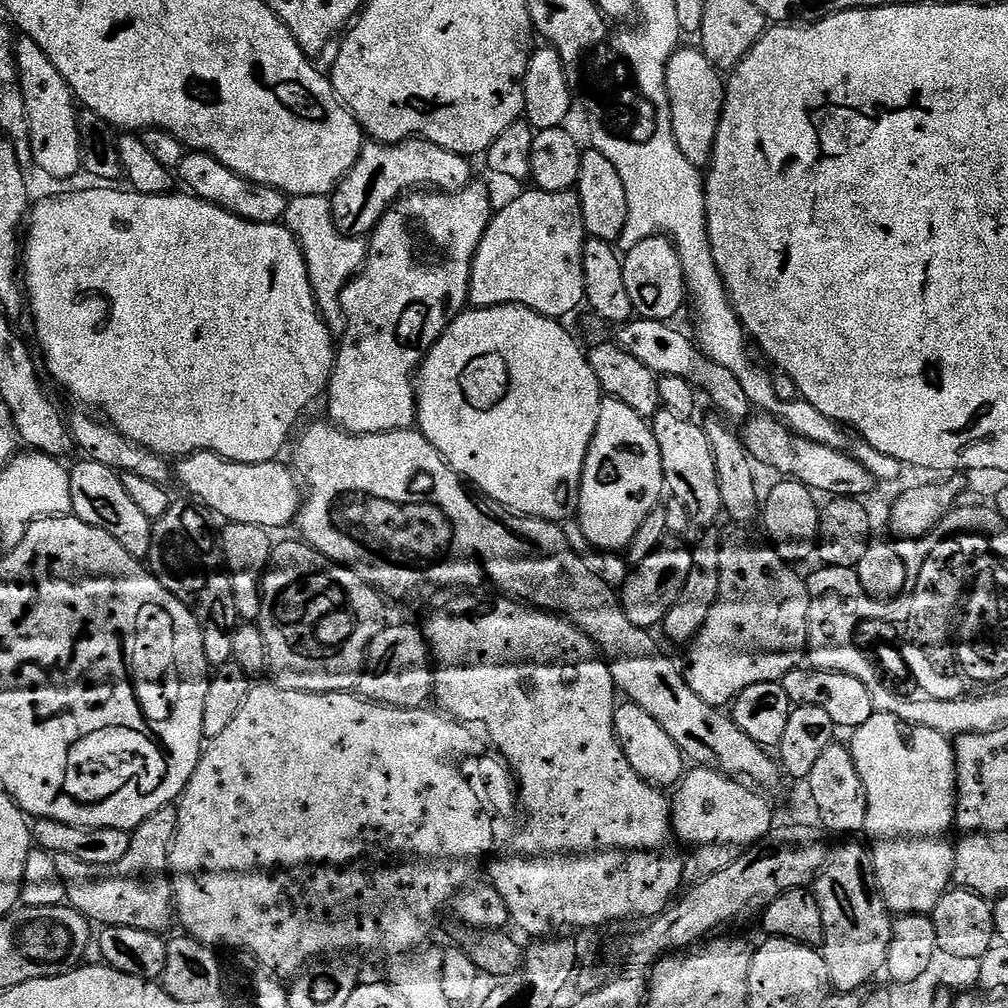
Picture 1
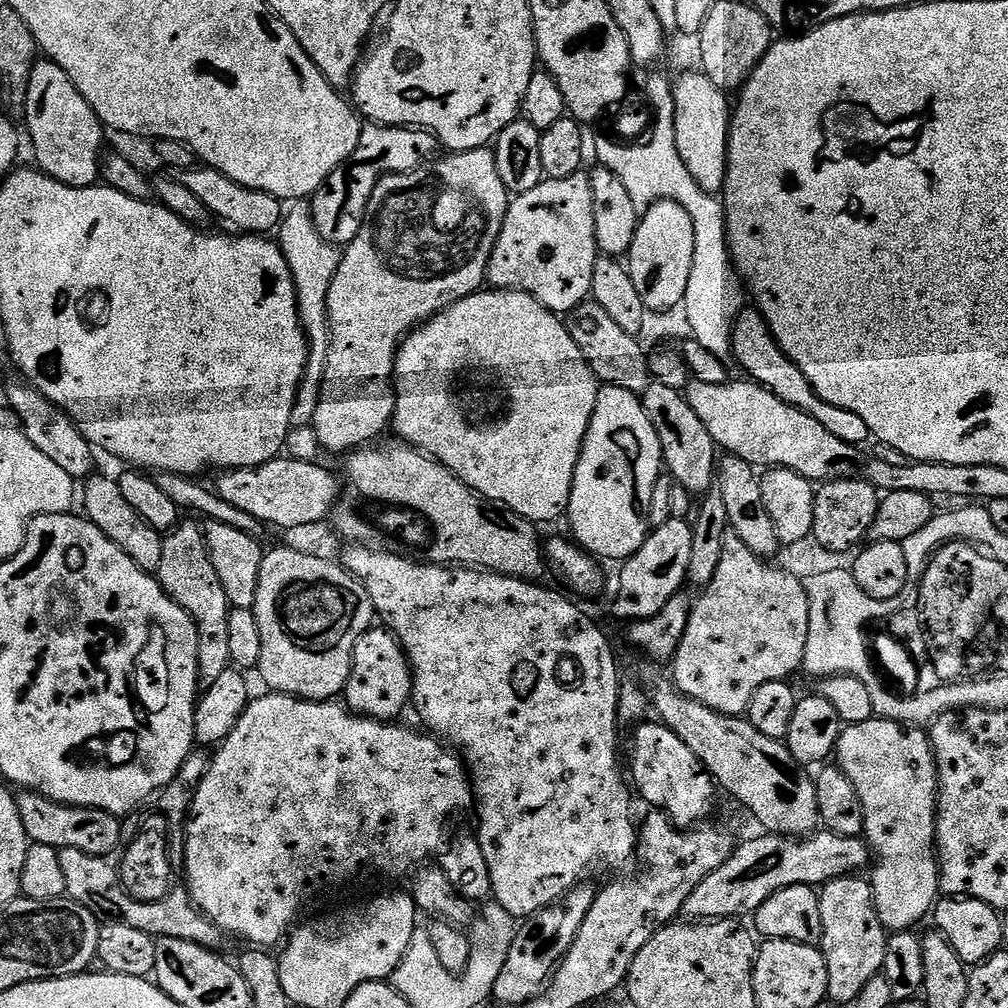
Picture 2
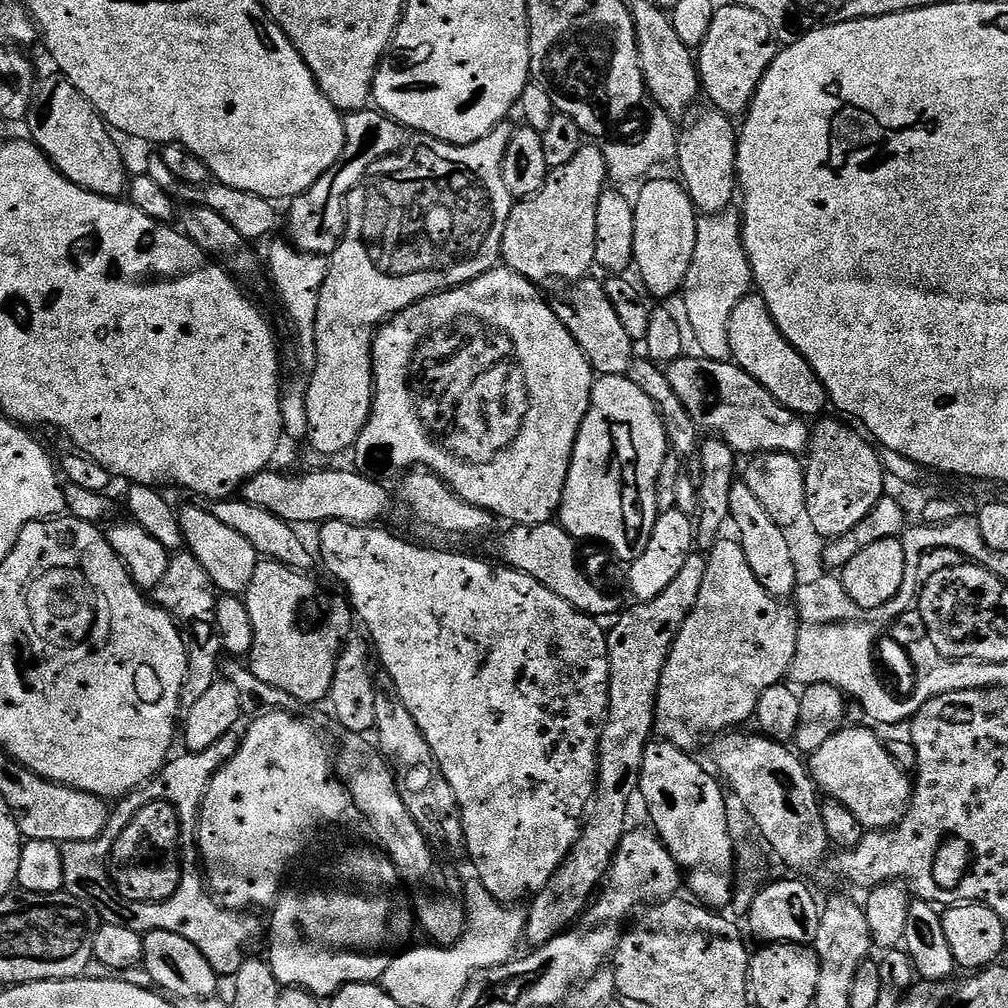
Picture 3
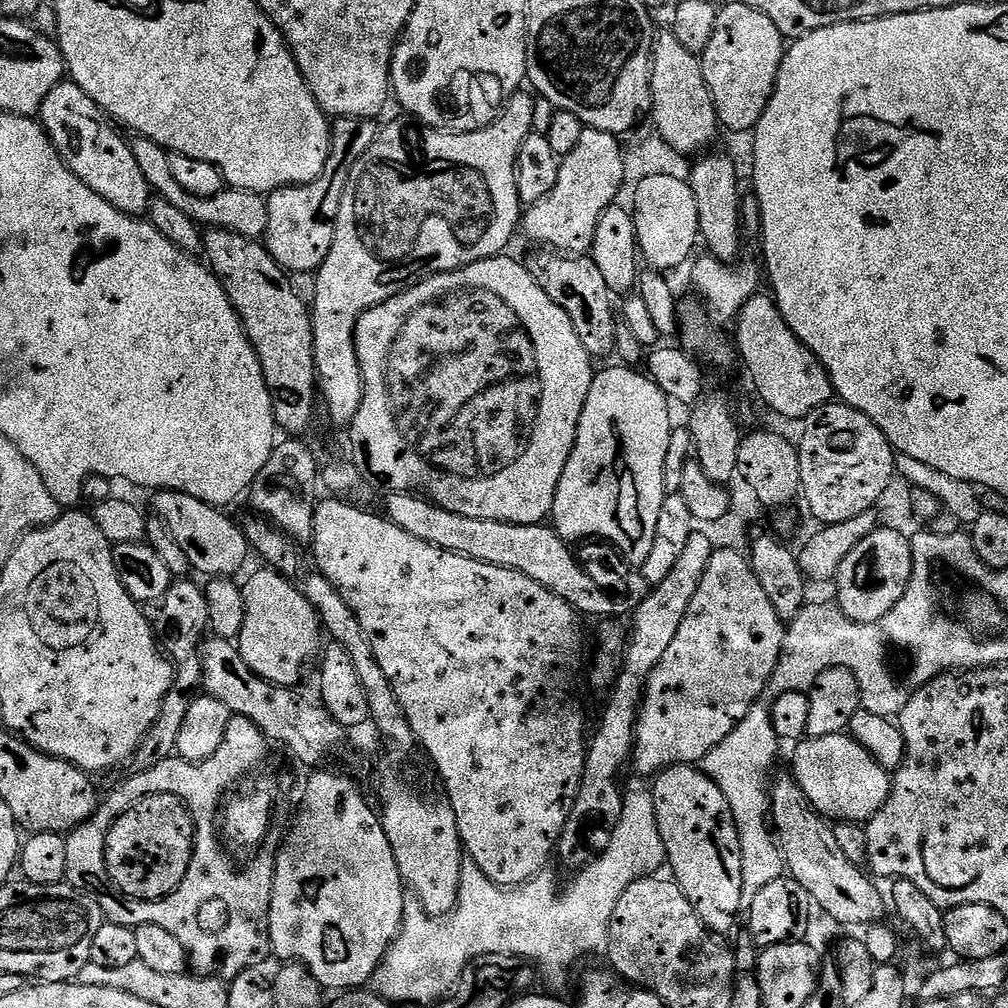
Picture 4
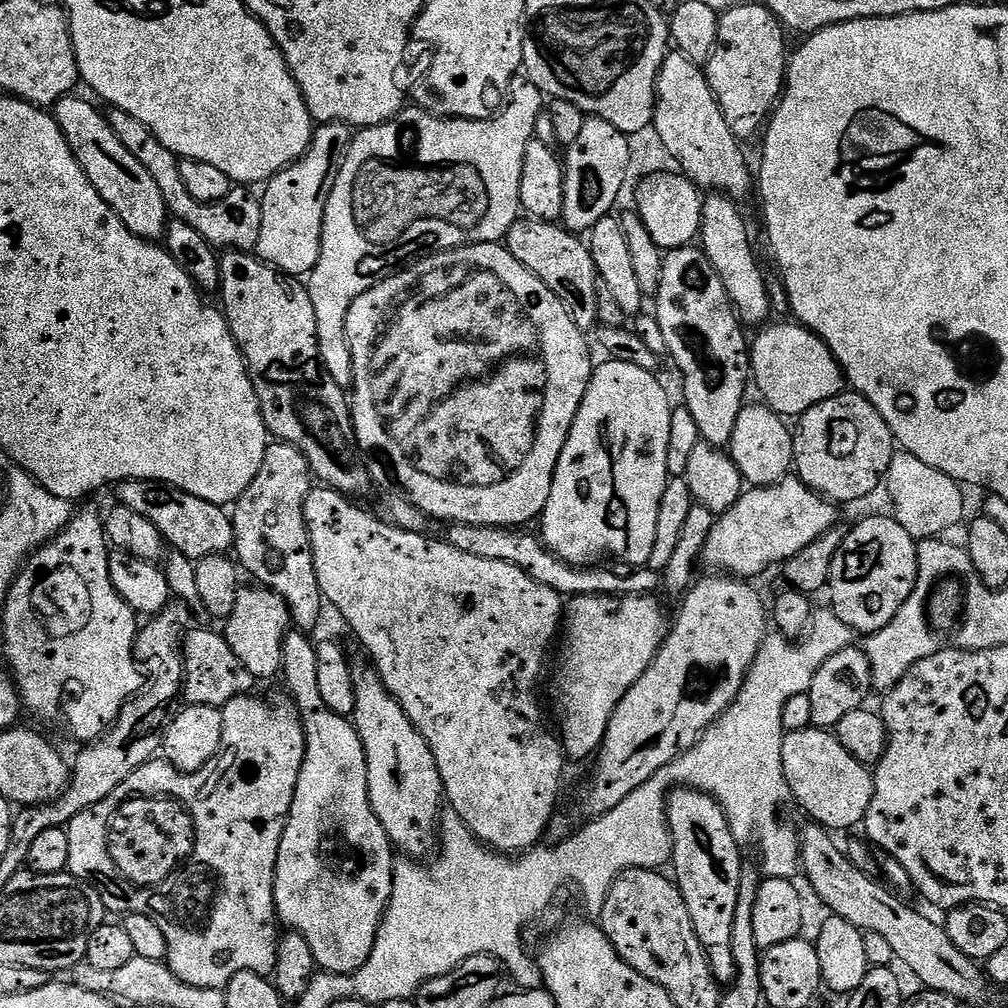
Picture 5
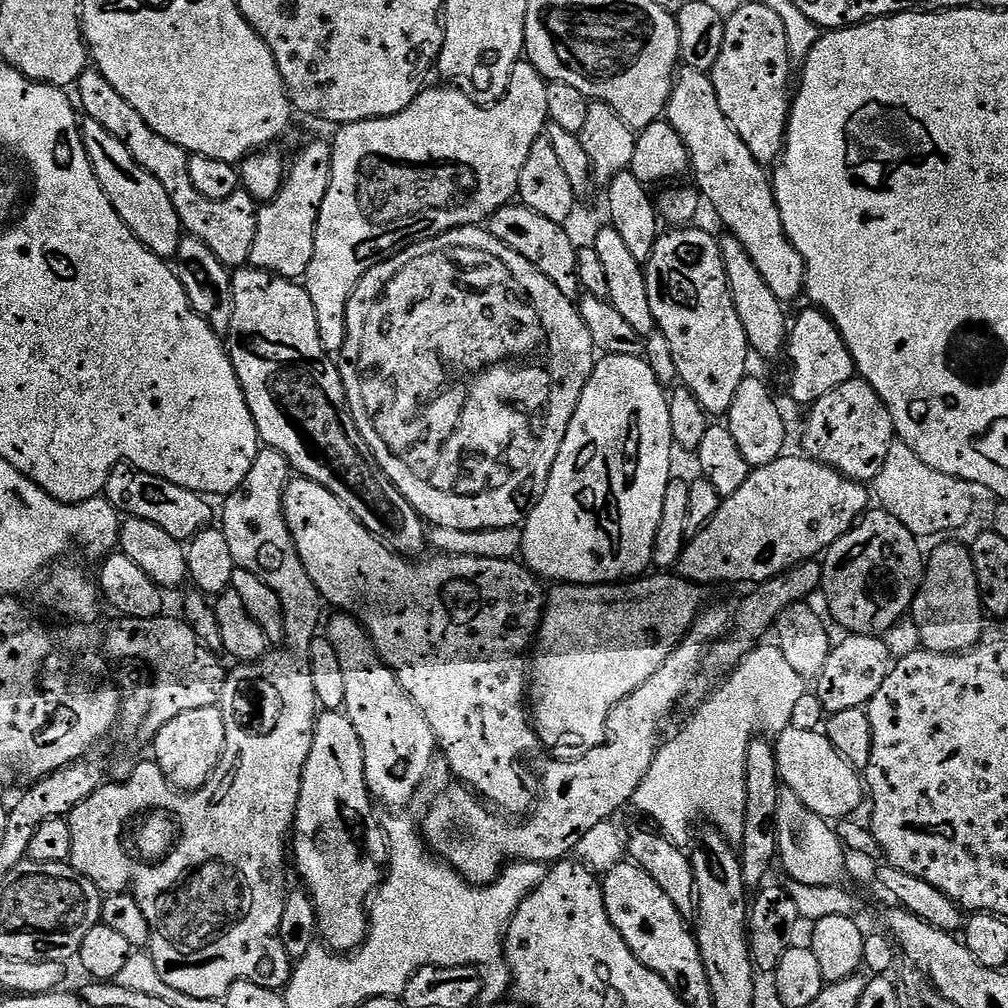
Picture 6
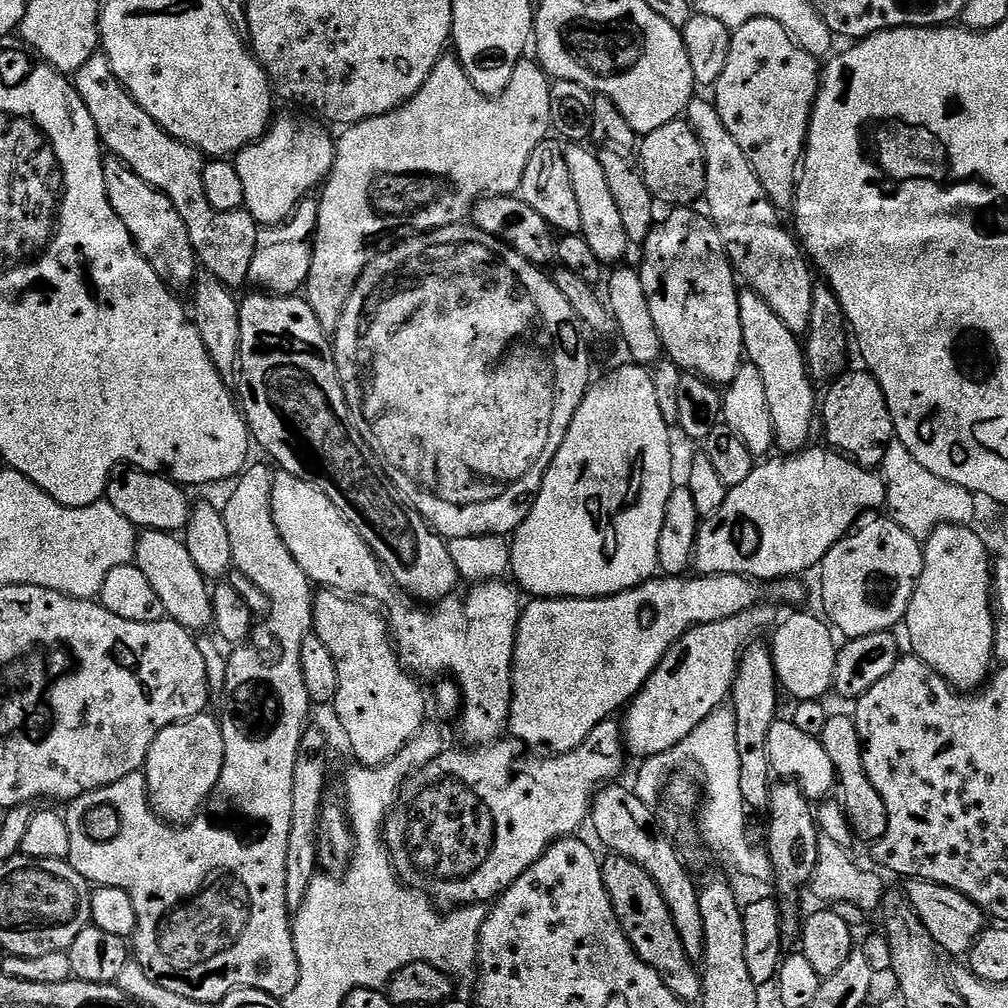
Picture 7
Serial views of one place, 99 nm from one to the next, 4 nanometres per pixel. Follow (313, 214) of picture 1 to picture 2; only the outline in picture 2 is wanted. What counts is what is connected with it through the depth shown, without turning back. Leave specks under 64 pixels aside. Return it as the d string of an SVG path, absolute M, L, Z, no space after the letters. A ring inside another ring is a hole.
M308 200L295 201L285 211L278 229L278 243L288 263L290 274L294 278L296 313L300 315L304 337L308 339L308 365L302 382L296 387L290 422L293 429L307 429L314 418L314 410L318 410L318 398L322 394L320 383L324 381L326 358L332 345L330 322L328 321L328 295L330 294L330 282L334 282L334 274L340 265L342 252L331 240L322 238L322 234L318 234L312 217L312 205Z

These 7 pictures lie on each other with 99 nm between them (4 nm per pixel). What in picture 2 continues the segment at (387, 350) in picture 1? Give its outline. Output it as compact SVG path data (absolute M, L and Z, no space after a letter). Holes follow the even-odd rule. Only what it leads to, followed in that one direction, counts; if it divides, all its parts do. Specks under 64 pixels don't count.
M491 147L475 148L469 152L457 152L455 154L444 154L431 162L425 162L419 168L403 172L402 174L388 174L382 176L374 186L374 194L368 203L368 213L364 215L362 226L358 234L343 249L340 257L340 265L334 274L334 282L330 282L330 294L328 295L328 321L330 322L330 334L332 345L326 358L326 370L322 394L318 398L318 410L314 410L311 431L316 431L316 440L328 452L351 453L365 446L371 445L375 436L380 436L389 431L396 405L396 389L392 378L396 351L400 349L400 343L413 328L420 327L426 320L432 319L437 312L448 308L454 302L466 298L470 294L481 291L486 280L488 263L492 257L494 246L498 242L498 234L502 230L502 222L508 213L510 194L498 178L498 166L496 165L496 153Z

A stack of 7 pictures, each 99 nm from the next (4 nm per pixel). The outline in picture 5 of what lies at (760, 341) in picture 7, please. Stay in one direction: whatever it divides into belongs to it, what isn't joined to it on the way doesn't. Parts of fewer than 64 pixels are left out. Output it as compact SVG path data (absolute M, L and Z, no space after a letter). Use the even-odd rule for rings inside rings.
M708 194L703 197L704 213L700 215L700 234L698 237L699 247L703 248L706 258L710 258L710 266L722 278L722 286L730 298L732 307L736 309L736 315L740 317L740 323L745 326L758 324L764 326L769 323L768 315L772 312L772 296L768 293L768 284L764 281L764 272L756 261L756 252L752 249L752 236L748 233L748 224L740 213L741 205L731 196L723 194Z

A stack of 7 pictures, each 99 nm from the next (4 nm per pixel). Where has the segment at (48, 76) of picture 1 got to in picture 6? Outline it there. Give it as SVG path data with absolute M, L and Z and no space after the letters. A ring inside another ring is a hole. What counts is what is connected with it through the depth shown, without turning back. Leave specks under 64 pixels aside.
M85 119L82 124L86 154L94 166L94 174L106 194L110 198L112 208L118 210L122 222L135 234L155 256L161 258L175 257L182 239L182 225L174 210L174 202L170 202L170 194L154 178L154 174L146 171L130 154L130 150L110 130L106 130L97 120Z

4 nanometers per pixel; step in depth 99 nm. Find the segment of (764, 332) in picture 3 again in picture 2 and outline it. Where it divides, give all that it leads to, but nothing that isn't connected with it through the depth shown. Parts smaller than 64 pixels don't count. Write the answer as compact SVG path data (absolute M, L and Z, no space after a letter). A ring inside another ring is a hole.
M754 308L743 309L732 328L732 352L735 363L739 363L755 383L763 385L768 391L774 393L788 407L802 409L810 414L815 421L821 422L830 434L847 444L857 446L871 439L871 432L866 422L856 414L842 411L841 408L827 404L810 386L809 380L798 370L797 366L781 351L780 345L773 338L764 316Z

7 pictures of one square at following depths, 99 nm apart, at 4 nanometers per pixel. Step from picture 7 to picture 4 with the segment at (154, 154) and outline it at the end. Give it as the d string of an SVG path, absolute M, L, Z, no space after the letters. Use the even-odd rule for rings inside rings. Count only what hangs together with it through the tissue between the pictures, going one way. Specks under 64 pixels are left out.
M136 138L136 141L134 139L131 141L130 147L138 166L142 169L142 174L146 174L146 182L159 199L170 202L170 206L178 206L178 210L182 210L182 214L186 214L197 224L207 226L209 229L225 228L228 232L245 236L251 240L260 240L263 237L268 225L268 202L261 193L225 190L217 196L198 198L194 194L182 190L182 186L178 186L174 174L170 174L168 152L159 144L155 144L152 140Z

